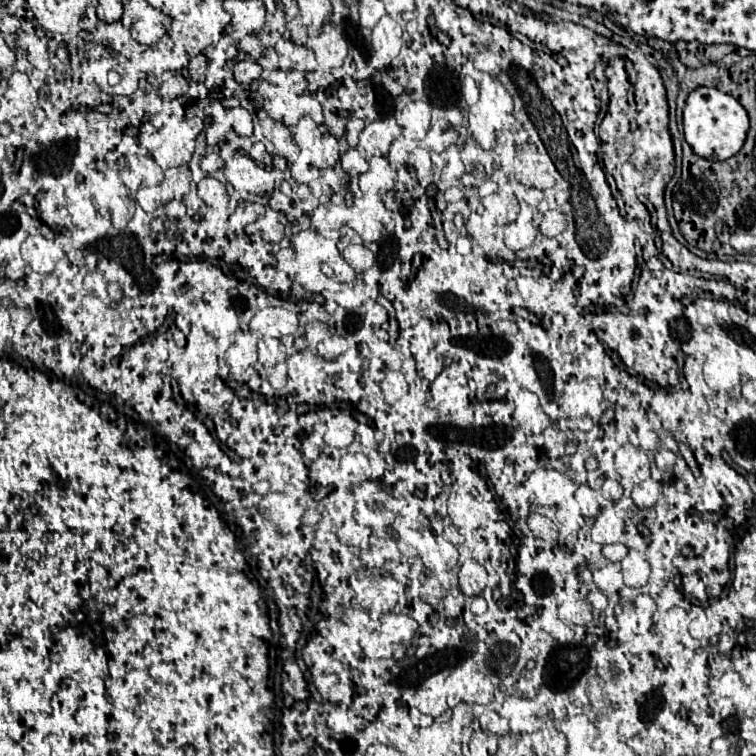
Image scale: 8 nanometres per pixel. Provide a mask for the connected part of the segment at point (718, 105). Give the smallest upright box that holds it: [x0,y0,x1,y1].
[683,87,749,161]

